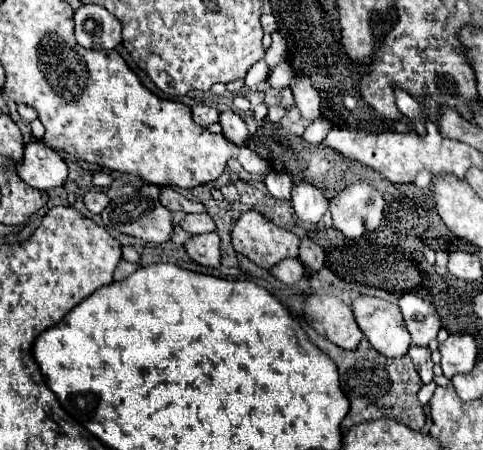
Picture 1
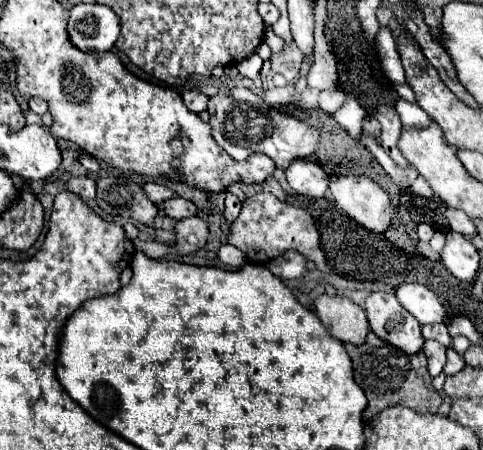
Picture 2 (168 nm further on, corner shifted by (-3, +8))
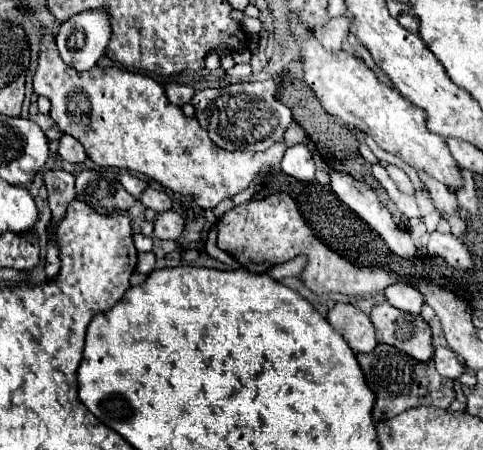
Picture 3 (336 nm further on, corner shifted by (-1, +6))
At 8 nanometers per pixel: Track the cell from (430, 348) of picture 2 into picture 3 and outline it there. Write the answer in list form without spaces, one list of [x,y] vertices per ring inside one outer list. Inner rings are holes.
[[[438,346],[436,348],[436,354],[434,354],[434,364],[436,364],[436,370],[444,376],[444,378],[450,378],[450,380],[456,380],[458,376],[464,374],[466,366],[456,358],[456,354],[444,346]]]

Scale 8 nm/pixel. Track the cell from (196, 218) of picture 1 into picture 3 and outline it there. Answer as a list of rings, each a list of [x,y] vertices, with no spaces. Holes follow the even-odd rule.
[[[146,188],[140,196],[140,202],[146,206],[146,208],[152,208],[156,212],[164,212],[164,210],[170,210],[172,208],[172,200],[168,198],[166,192],[158,192],[154,188]]]

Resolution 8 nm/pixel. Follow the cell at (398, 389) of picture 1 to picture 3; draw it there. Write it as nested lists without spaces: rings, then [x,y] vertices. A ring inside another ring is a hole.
[[[378,344],[372,352],[368,354],[358,354],[356,356],[368,386],[374,390],[376,394],[376,406],[374,406],[374,420],[386,420],[386,418],[394,418],[396,414],[410,410],[410,408],[418,408],[418,406],[438,406],[438,408],[448,408],[452,404],[452,400],[456,398],[456,390],[454,390],[454,382],[448,378],[442,378],[436,372],[434,362],[418,362],[414,358],[410,358],[408,354],[400,352],[394,346],[388,344]]]

